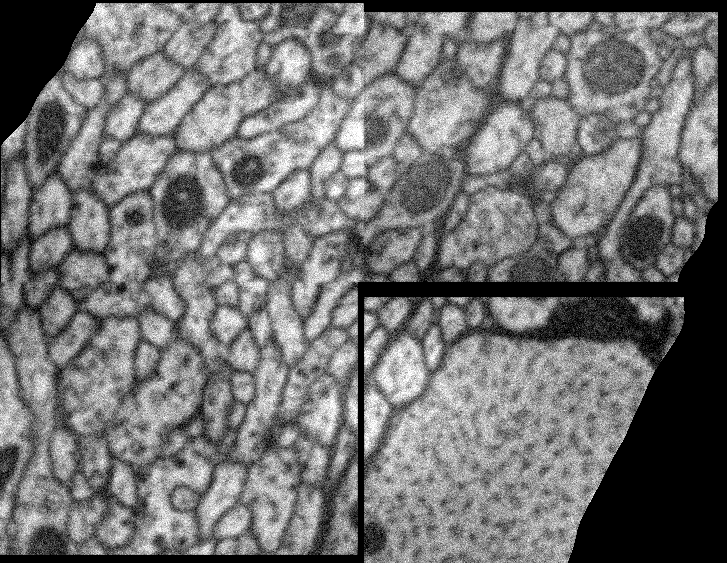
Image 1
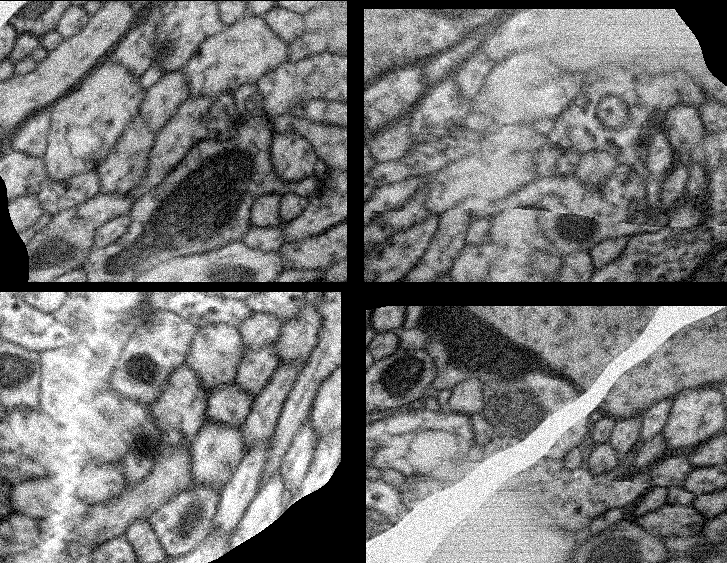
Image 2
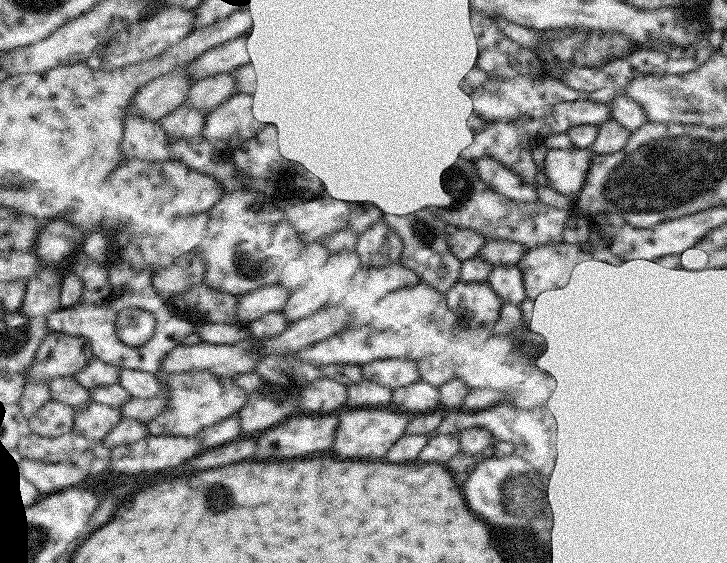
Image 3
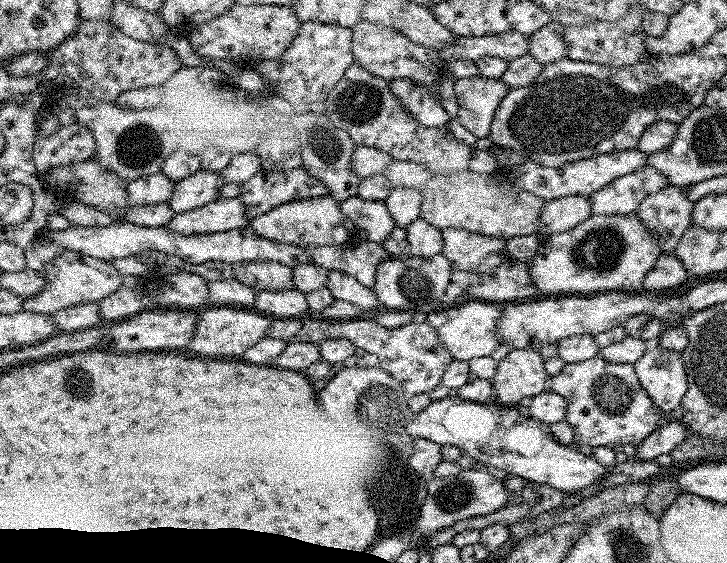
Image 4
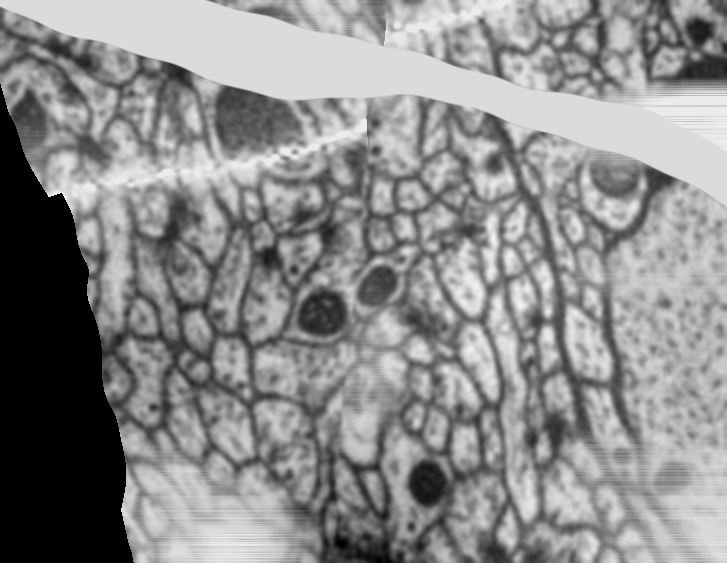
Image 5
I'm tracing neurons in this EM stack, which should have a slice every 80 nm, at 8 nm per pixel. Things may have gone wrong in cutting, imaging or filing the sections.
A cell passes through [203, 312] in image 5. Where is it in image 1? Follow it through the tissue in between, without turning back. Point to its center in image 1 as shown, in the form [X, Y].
[120, 125]

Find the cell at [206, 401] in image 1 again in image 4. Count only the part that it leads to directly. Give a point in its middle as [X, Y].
[158, 188]

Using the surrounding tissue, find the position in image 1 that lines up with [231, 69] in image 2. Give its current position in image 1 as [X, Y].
[369, 104]

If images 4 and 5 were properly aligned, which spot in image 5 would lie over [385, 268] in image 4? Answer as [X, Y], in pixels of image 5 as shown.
[482, 193]

